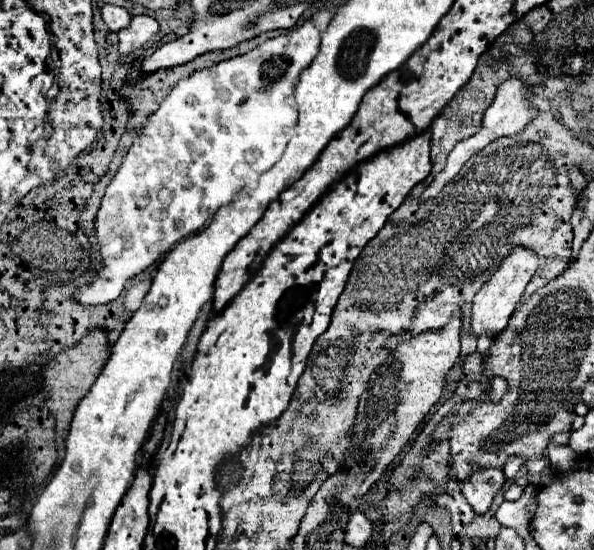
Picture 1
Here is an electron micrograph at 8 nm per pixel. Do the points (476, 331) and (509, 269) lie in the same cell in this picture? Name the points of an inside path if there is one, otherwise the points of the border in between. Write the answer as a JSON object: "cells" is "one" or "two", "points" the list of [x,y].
{"cells":"one","points":[[489,298]]}

